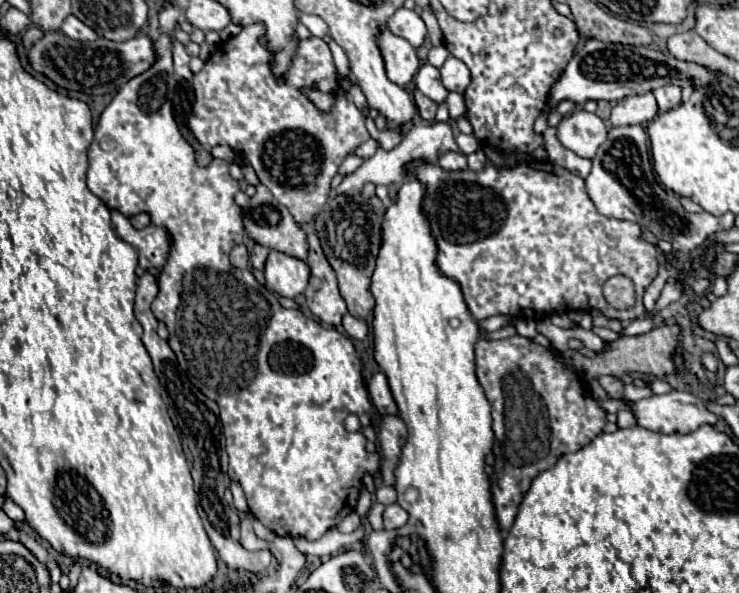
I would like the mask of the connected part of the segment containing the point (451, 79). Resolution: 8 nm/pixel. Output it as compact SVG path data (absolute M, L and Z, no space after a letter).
M448 56L444 66L440 68L442 74L442 82L446 86L446 90L450 92L458 92L464 94L466 86L470 84L470 70L466 68L466 64L454 56Z

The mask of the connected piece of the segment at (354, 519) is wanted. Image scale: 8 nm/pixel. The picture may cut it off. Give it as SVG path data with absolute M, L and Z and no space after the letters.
M352 512L352 514L348 514L336 528L338 528L340 532L354 532L358 526L360 526L360 518L358 518L356 512Z

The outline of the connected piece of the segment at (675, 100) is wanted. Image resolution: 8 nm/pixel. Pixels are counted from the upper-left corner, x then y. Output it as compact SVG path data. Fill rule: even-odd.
M662 86L662 88L656 88L652 94L658 100L658 108L664 112L664 110L672 110L680 104L680 92L682 90L678 86Z

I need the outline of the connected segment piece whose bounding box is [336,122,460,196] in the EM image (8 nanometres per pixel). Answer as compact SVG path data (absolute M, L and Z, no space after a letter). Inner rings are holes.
M436 122L436 124L430 124L430 126L414 126L414 128L404 136L404 140L402 140L396 148L392 148L392 150L382 150L382 148L378 148L372 158L364 160L362 166L360 166L356 172L348 174L348 176L342 180L342 184L336 188L336 192L338 192L338 194L348 194L348 196L360 194L360 192L362 192L362 186L364 186L366 182L372 182L372 184L376 184L376 186L378 186L378 184L384 184L384 186L400 186L400 184L406 182L406 178L410 176L408 170L406 170L406 166L408 166L410 162L414 162L414 160L424 160L424 162L428 162L428 164L436 164L438 158L440 158L440 154L446 154L448 151L460 152L457 144L453 143L451 126L448 126L446 122Z

